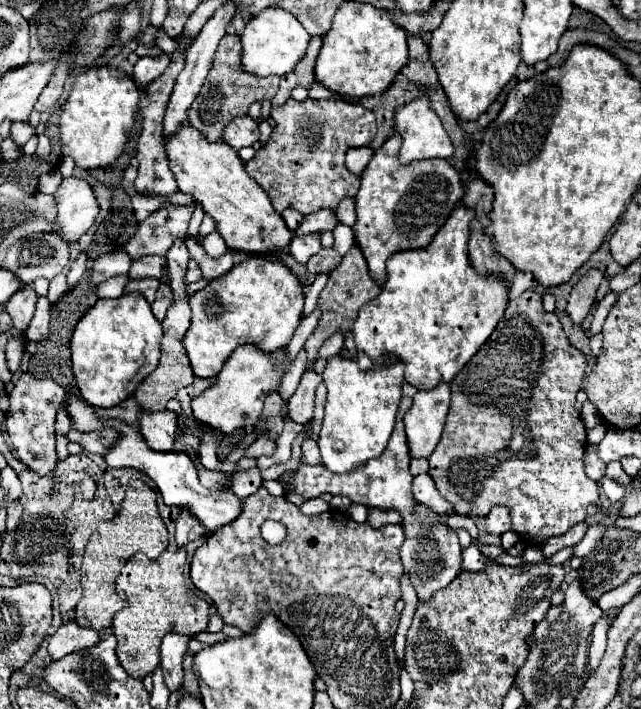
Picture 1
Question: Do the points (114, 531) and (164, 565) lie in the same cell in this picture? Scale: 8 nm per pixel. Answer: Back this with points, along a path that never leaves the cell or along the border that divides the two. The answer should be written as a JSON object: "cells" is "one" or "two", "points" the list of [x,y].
{"cells":"two","points":[[125,605],[126,602],[116,591],[116,581],[125,562],[130,560],[135,554],[140,553],[148,556],[151,560],[156,560],[166,550]]}

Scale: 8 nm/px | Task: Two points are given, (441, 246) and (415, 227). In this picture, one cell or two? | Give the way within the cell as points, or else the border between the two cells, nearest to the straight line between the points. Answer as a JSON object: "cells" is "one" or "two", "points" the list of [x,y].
{"cells":"two","points":[[390,258],[392,255],[402,251],[423,249],[429,246],[456,208]]}

